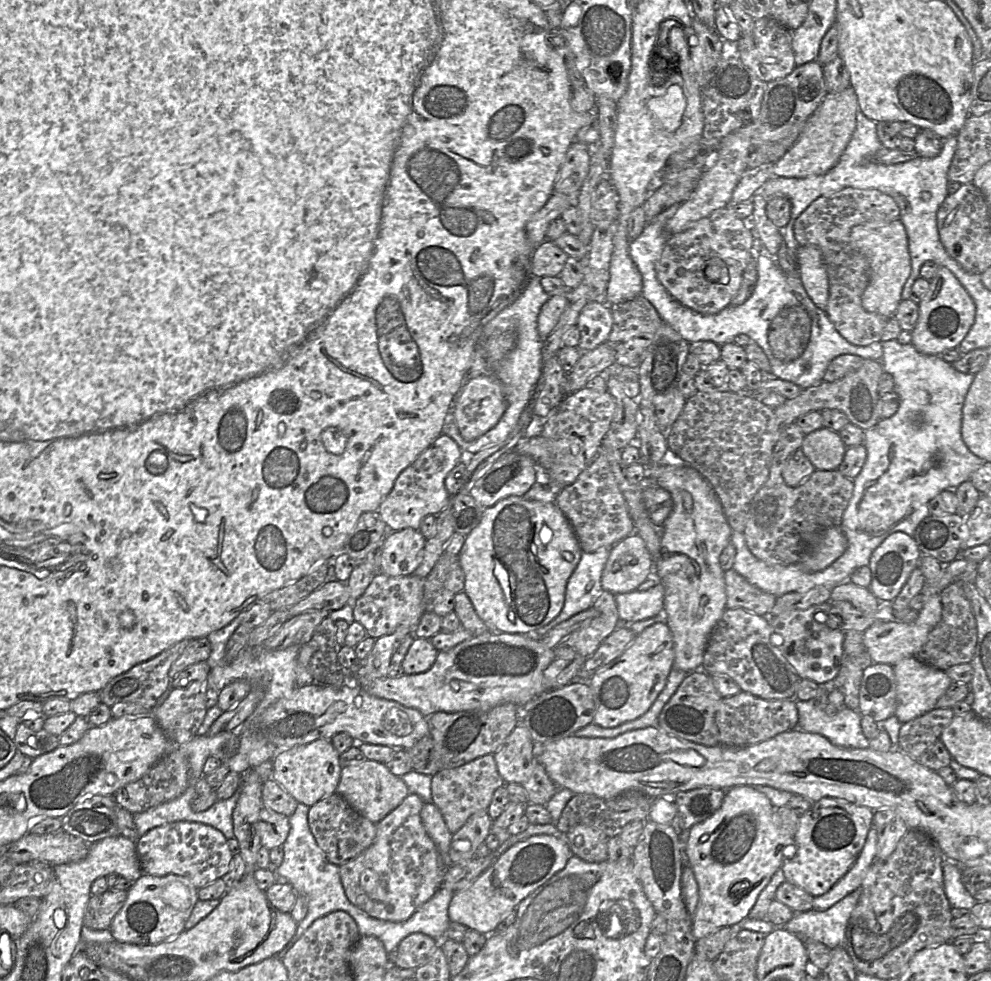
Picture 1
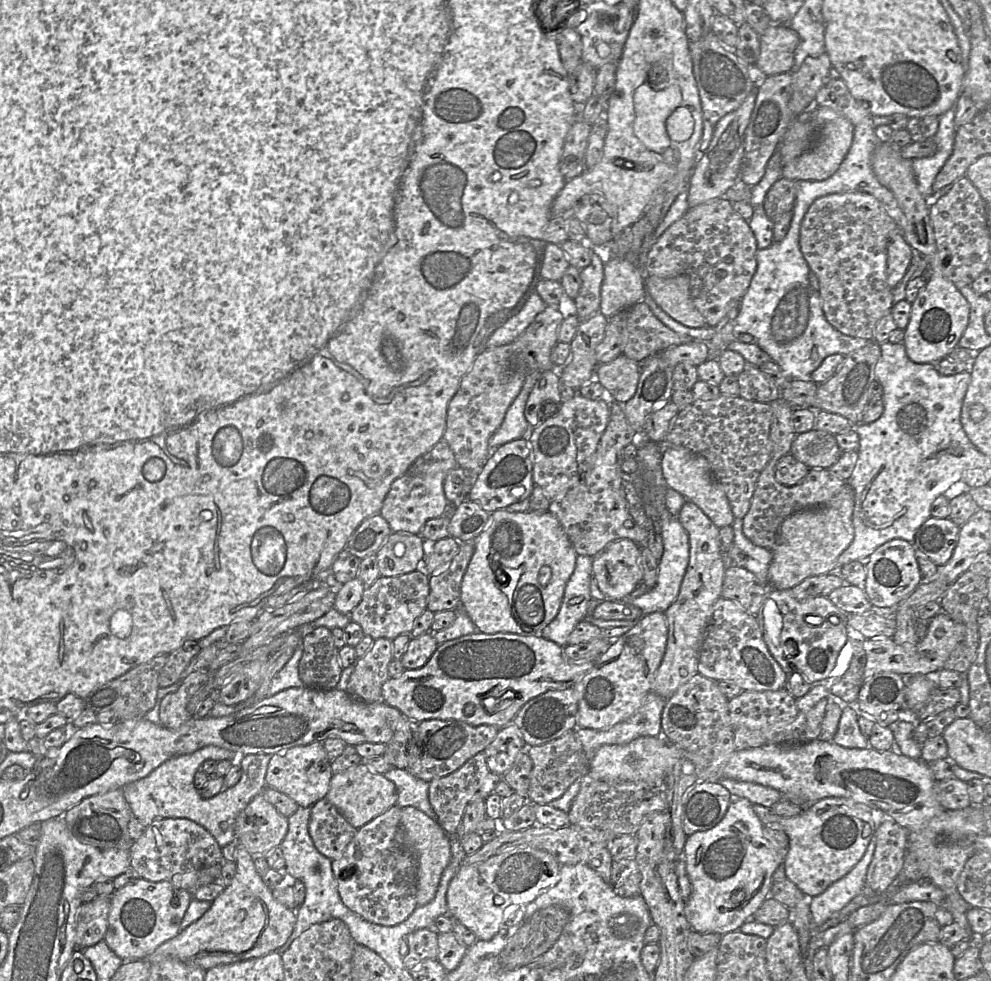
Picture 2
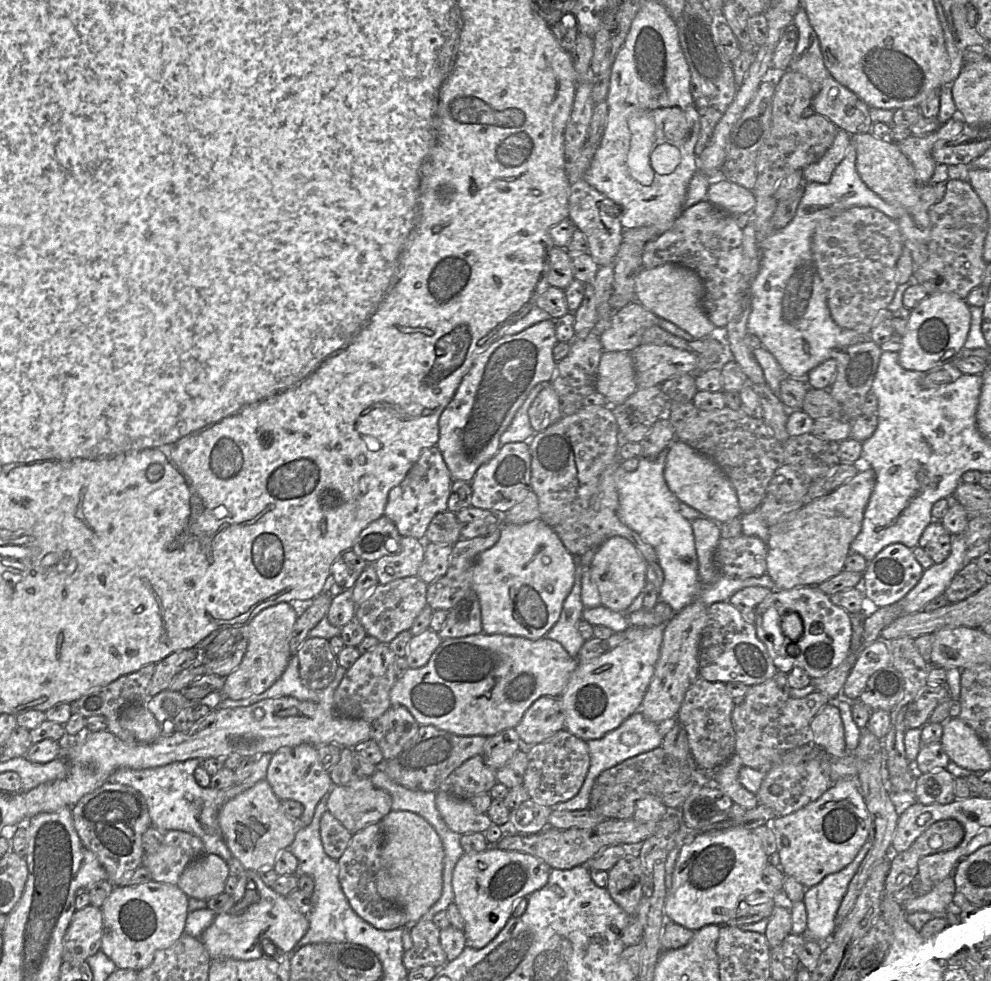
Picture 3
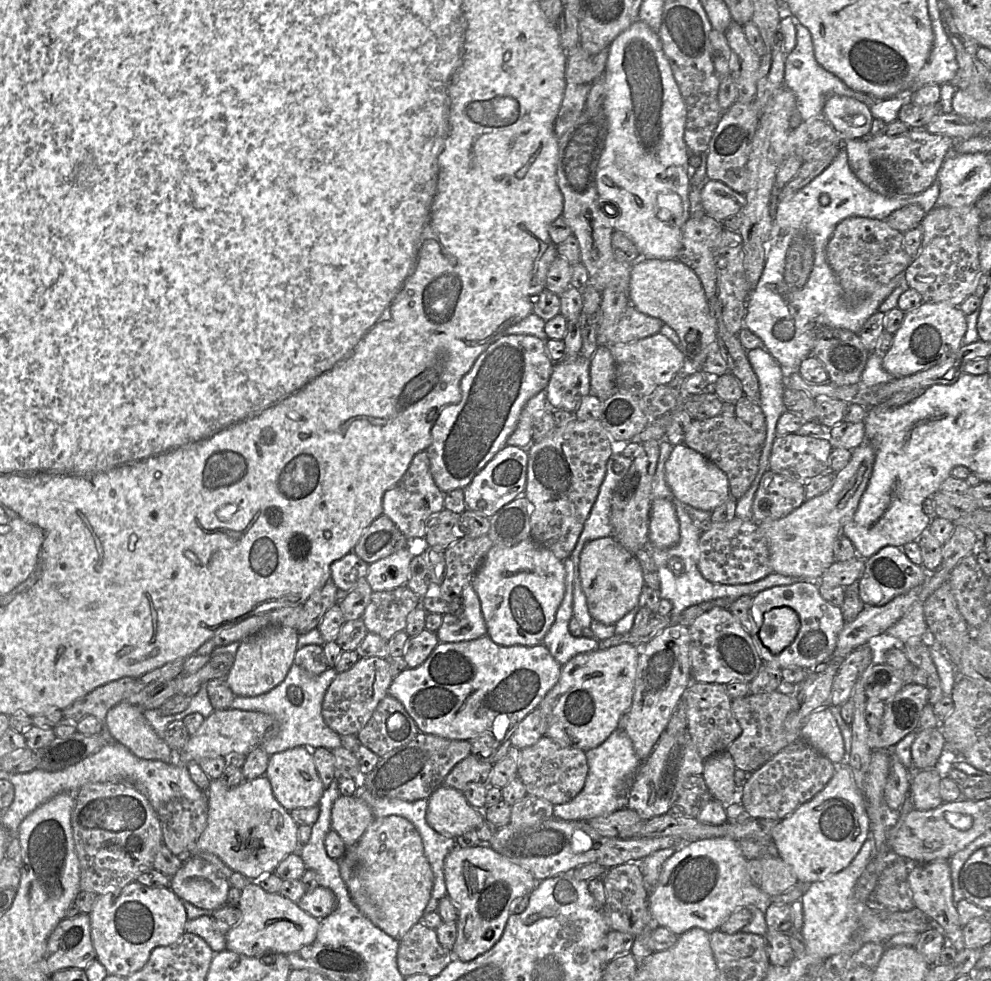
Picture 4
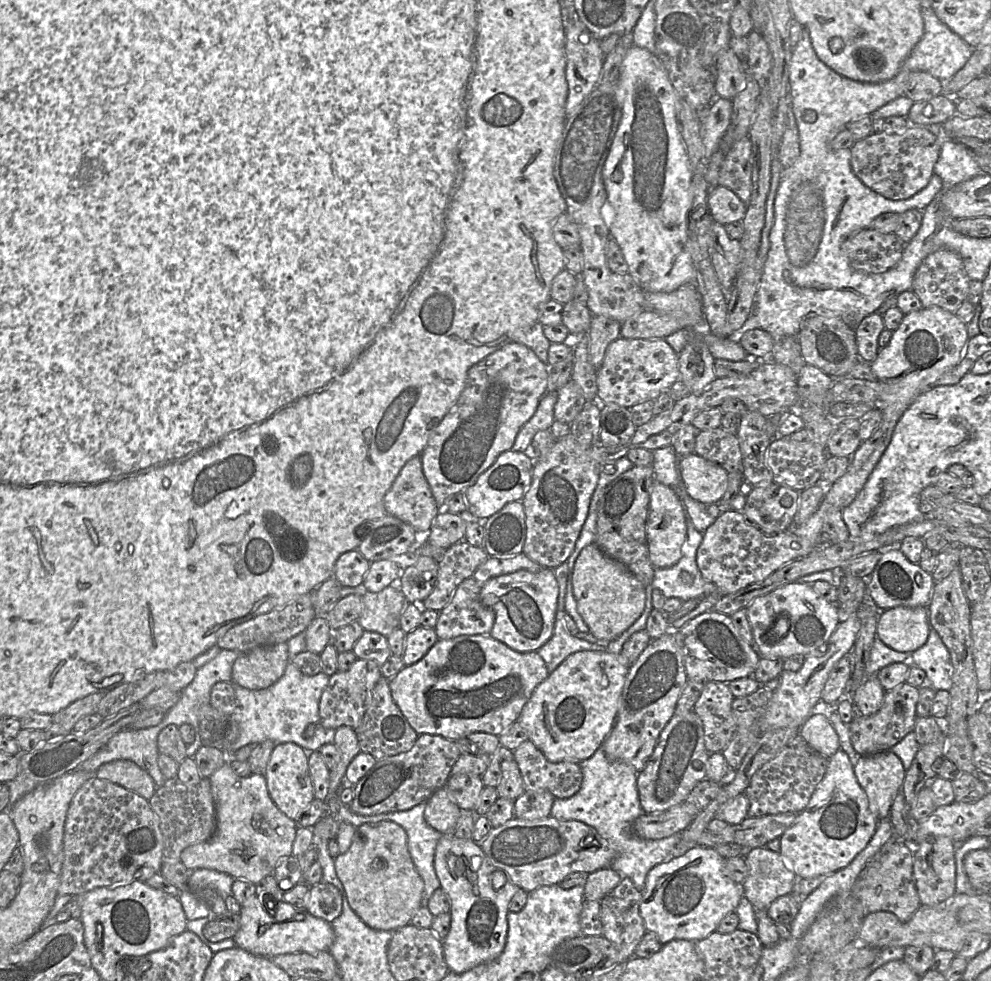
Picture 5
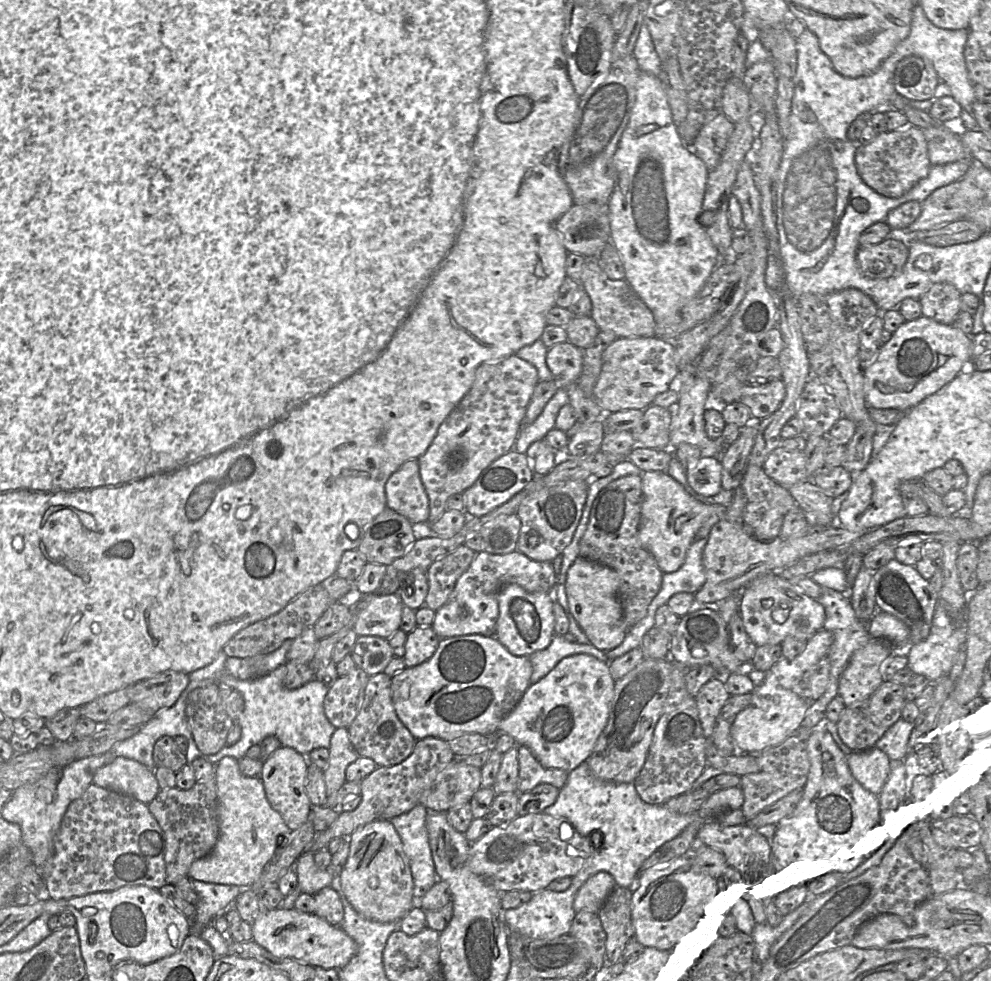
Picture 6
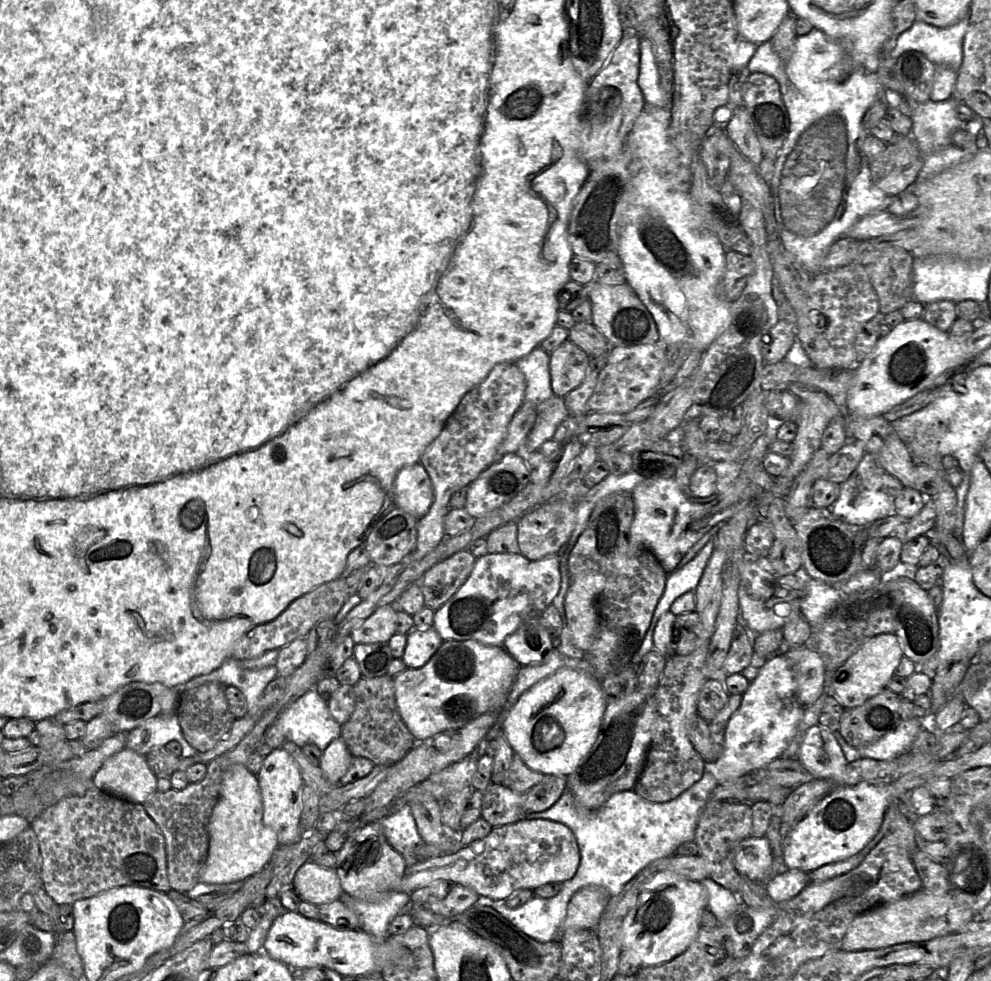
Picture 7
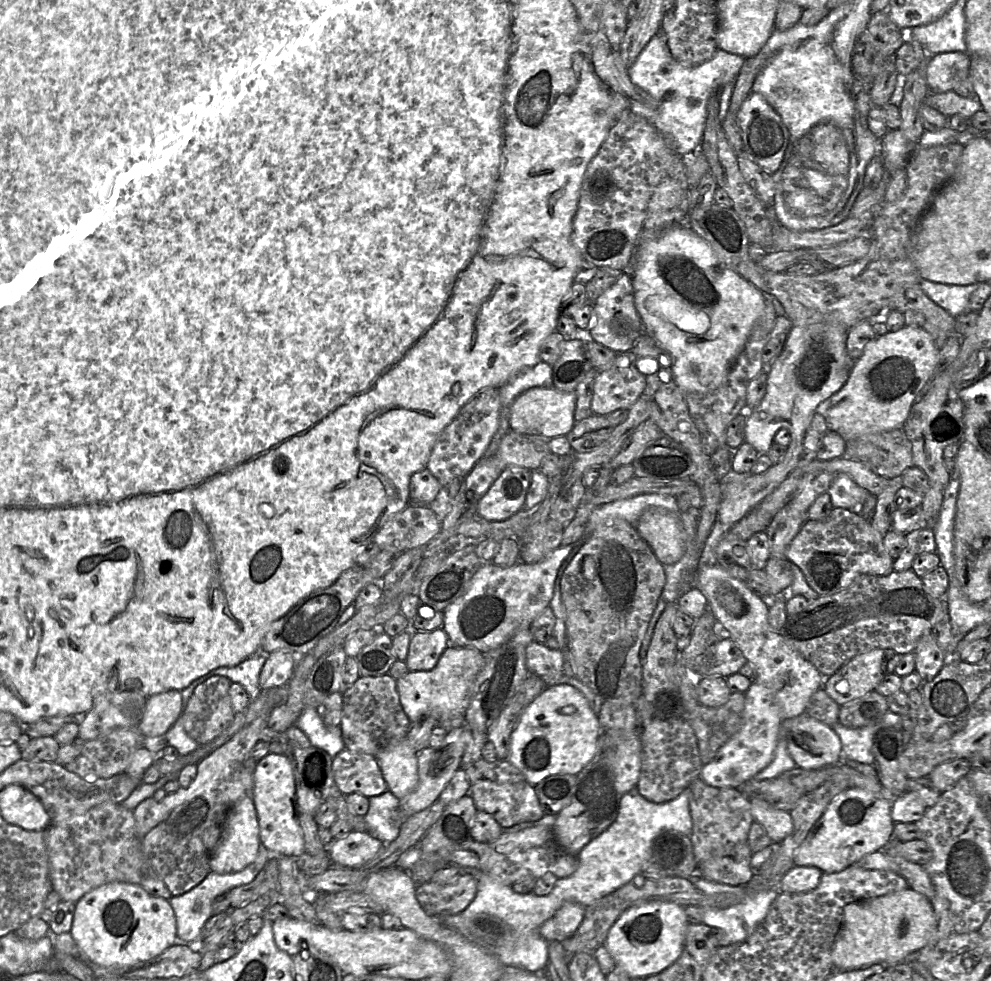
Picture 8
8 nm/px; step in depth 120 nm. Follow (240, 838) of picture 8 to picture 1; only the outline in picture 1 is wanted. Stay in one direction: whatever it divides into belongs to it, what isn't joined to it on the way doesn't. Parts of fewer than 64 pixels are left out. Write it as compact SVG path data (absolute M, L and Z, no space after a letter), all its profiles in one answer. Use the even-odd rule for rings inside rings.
M262 808L257 822L261 845L268 850L282 847L289 834L289 817Z

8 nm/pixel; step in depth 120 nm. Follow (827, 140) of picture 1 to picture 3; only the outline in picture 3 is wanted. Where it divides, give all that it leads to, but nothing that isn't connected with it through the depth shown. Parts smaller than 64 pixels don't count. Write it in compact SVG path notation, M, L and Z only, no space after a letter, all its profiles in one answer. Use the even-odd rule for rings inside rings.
M838 129L834 141L825 154L815 163L802 169L802 176L806 182L827 183L831 179L834 169L845 157L851 135L845 130Z

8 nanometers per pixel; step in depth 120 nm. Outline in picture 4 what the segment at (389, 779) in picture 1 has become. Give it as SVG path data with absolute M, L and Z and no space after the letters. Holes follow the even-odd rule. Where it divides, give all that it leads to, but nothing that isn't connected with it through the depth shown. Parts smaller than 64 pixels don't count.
M340 795L331 810L331 827L347 848L357 843L375 816L370 806L358 795Z

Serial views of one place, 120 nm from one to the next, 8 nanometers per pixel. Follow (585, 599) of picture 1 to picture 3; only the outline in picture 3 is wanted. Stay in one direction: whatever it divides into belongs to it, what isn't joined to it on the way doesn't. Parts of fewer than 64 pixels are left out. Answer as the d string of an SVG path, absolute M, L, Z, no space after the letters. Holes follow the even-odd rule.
M575 558L575 581L567 596L560 618L546 637L558 641L574 658L577 658L585 639L580 635L578 624L583 619L584 605L581 600L582 567L580 558Z

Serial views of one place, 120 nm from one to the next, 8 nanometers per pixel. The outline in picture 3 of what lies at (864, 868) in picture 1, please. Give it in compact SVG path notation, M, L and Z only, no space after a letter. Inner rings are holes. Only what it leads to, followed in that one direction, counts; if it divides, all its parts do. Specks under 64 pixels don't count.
M868 839L845 869L805 889L803 902L808 915L809 937L815 942L827 945L835 936L839 909L870 848L871 842Z

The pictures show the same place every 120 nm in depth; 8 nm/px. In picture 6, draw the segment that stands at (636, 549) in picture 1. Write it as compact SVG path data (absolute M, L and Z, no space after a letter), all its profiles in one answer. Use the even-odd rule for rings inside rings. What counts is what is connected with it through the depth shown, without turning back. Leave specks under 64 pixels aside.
M579 557L568 571L566 593L570 611L589 642L608 652L623 643L627 635L622 604L619 598L620 577L608 566Z

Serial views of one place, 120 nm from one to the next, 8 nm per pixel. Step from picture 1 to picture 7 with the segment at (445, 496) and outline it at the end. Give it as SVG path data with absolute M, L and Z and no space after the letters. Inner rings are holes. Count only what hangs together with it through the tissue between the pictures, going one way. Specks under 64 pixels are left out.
M420 462L401 468L394 479L394 506L422 518L434 501L430 477Z

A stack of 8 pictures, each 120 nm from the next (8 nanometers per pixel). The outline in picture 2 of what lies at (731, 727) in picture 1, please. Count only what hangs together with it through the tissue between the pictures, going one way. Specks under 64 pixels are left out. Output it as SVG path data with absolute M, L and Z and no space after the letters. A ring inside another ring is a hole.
M786 688L776 691L748 691L729 700L733 729L760 730L778 722L792 722L798 715L796 699Z

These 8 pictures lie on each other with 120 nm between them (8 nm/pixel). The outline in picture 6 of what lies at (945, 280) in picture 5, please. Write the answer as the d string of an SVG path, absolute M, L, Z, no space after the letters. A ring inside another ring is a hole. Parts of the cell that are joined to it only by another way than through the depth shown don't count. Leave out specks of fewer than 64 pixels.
M934 284L919 301L922 315L941 324L950 325L961 312L962 293L952 284Z

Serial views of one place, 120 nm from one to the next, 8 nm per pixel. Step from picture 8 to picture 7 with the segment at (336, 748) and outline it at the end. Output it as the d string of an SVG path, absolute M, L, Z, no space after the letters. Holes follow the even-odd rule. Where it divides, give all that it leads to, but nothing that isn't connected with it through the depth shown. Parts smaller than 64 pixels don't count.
M315 688L290 703L279 714L278 723L285 740L302 748L314 744L321 751L336 738L341 737L341 726L332 717L328 703Z

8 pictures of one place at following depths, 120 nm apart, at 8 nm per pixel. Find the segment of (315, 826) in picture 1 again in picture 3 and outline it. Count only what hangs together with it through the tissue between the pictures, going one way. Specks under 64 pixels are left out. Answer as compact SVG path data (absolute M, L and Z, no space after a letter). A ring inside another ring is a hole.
M328 810L321 817L320 834L325 853L335 860L340 859L353 836Z

